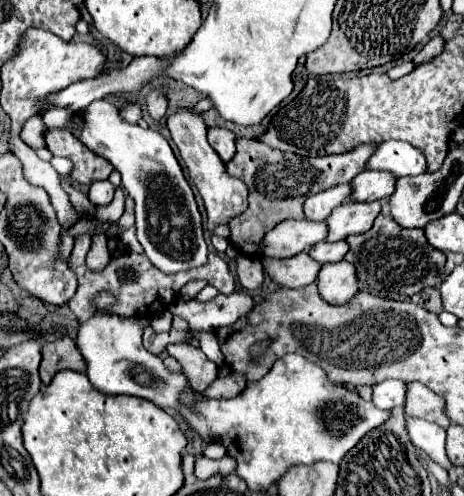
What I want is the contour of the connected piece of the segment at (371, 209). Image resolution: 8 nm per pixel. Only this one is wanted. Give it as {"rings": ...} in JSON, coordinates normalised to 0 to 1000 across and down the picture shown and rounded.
{"rings":[[[746,407],[724,415],[703,440],[707,452],[707,488],[741,484],[759,472],[780,472],[802,460],[810,435],[823,423],[823,407]]]}

